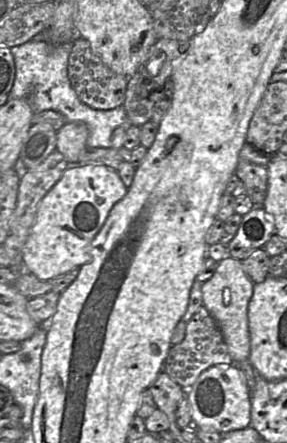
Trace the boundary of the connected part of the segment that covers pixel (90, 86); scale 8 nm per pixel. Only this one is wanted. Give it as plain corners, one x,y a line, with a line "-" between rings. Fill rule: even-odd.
90,46
71,51
68,59
68,77
78,98
93,109
110,110
122,106
125,101
128,78
111,70
93,53

